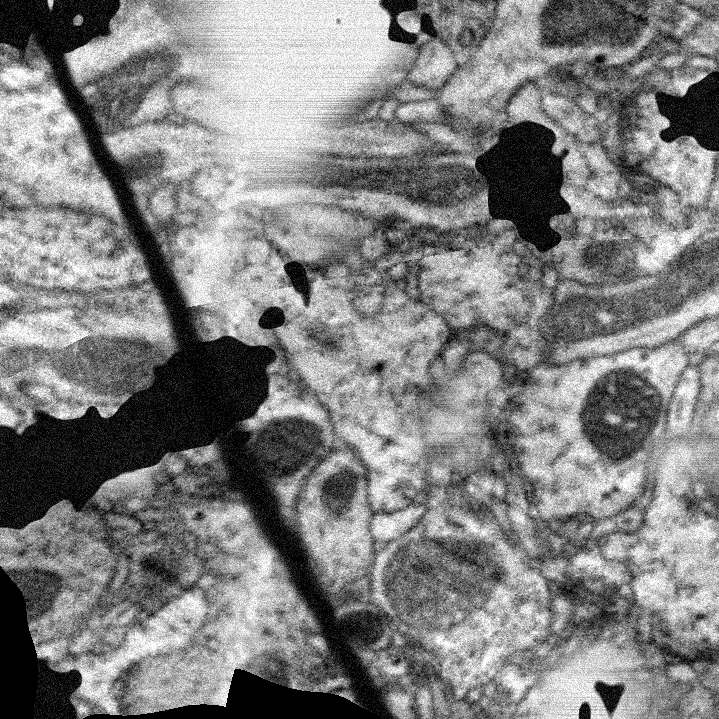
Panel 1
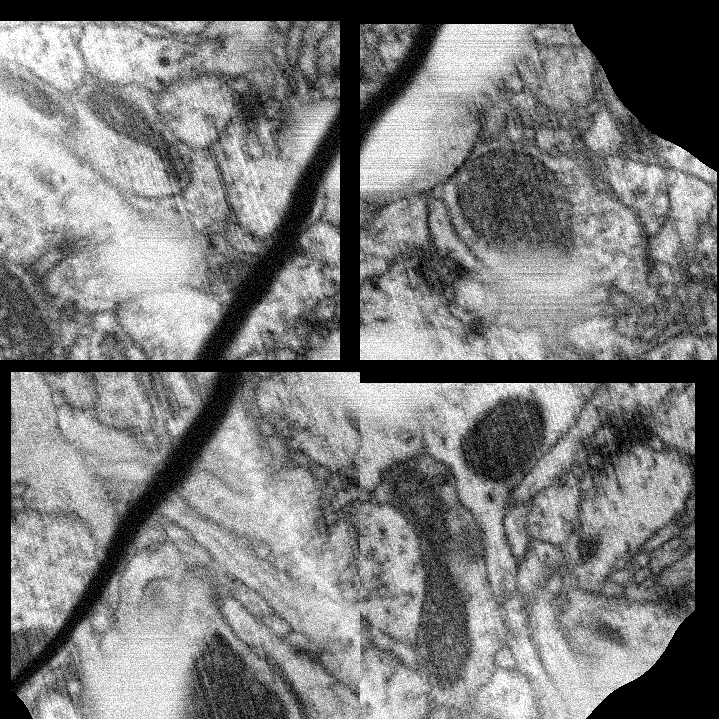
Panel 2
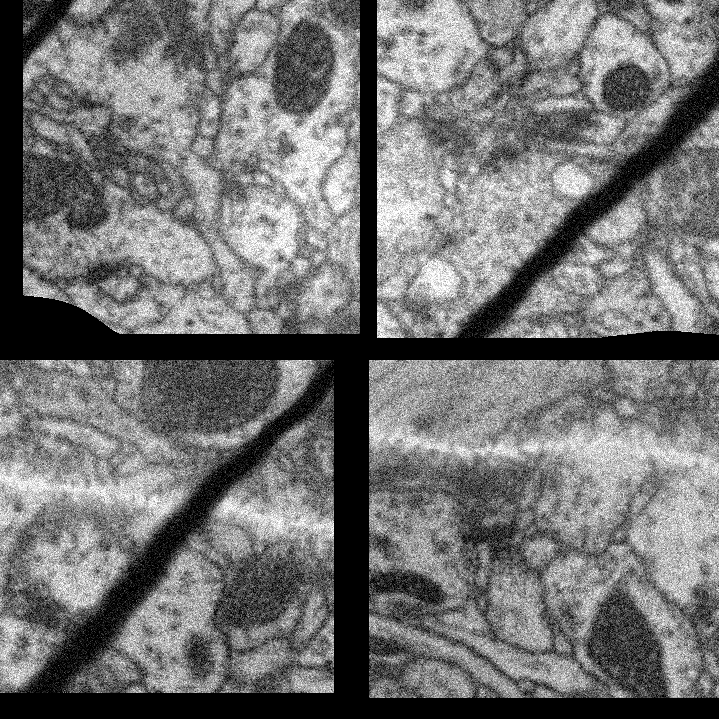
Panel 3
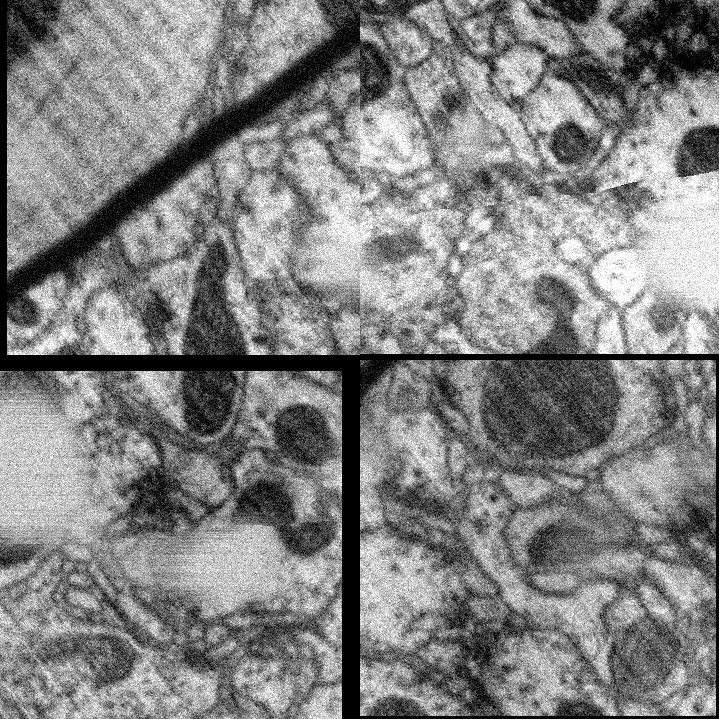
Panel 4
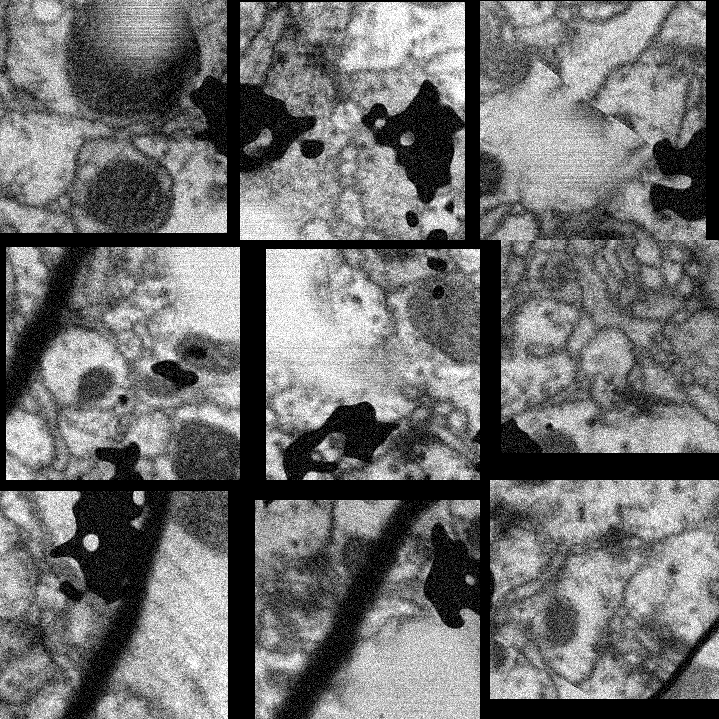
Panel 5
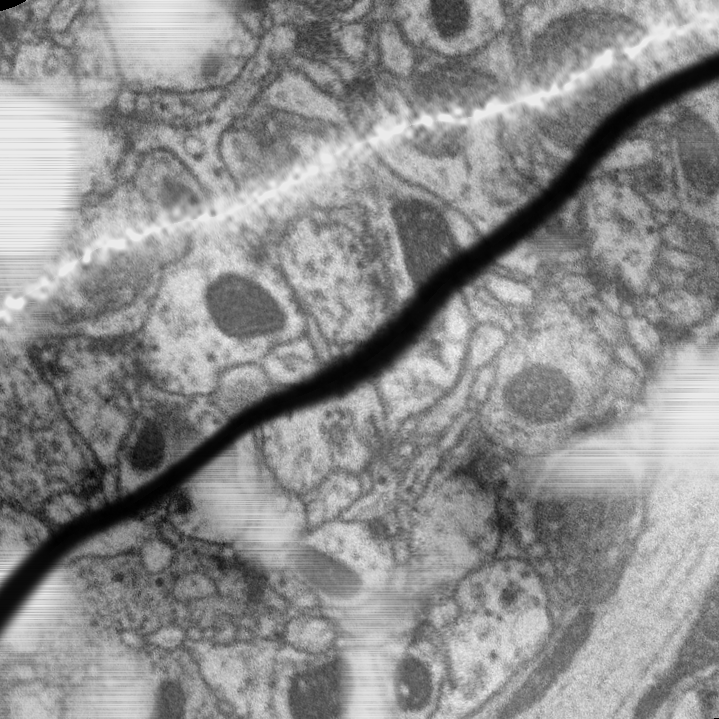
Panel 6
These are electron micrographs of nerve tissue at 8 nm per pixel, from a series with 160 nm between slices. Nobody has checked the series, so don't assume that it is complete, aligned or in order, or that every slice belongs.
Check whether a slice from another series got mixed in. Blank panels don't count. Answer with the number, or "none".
none

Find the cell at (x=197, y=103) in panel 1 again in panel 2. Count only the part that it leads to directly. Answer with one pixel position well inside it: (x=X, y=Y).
(x=79, y=428)

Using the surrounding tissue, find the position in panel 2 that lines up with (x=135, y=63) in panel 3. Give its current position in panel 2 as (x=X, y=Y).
(x=483, y=401)

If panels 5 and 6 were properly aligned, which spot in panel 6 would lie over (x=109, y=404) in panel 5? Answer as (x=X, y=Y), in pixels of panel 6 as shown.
(x=335, y=599)

